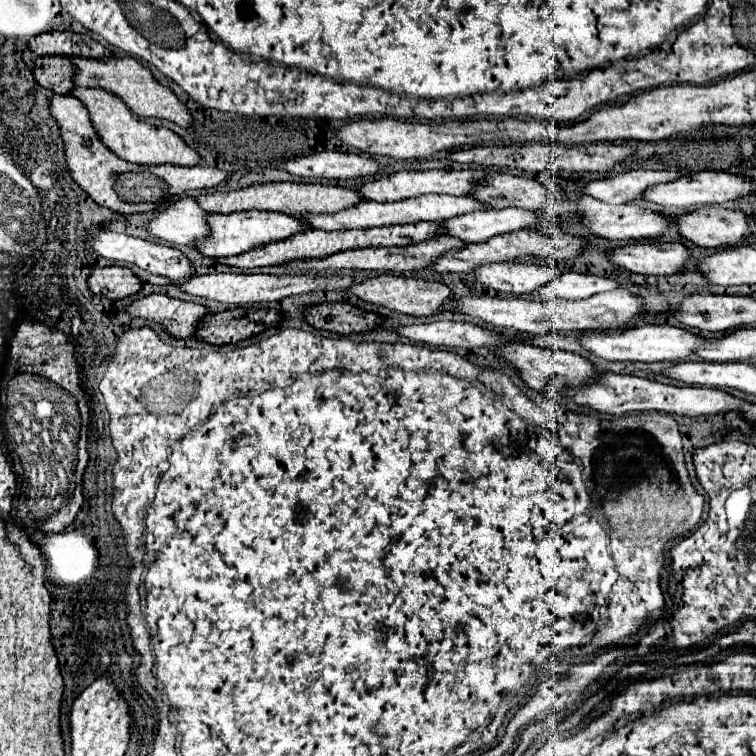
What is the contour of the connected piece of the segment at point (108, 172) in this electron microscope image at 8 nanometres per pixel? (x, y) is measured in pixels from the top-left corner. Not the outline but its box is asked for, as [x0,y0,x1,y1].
[50,94,230,214]

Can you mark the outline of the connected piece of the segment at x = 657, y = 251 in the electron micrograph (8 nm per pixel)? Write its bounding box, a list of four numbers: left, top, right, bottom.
[610,244,692,276]

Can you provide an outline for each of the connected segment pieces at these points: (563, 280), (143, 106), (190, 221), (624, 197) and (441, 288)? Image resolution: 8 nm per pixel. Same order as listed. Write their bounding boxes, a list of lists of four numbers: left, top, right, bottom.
[[536,272,620,300],[72,56,194,128],[148,198,210,244],[584,170,682,204],[350,274,452,316]]

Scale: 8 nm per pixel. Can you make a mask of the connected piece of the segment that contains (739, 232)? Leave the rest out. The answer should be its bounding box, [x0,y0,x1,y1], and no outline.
[678,206,752,248]

